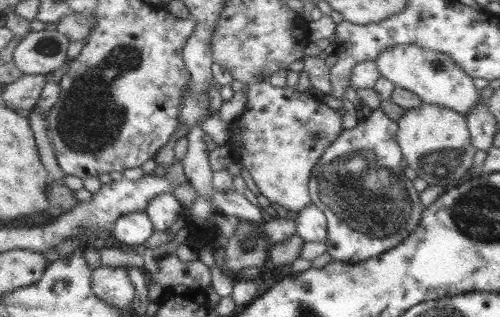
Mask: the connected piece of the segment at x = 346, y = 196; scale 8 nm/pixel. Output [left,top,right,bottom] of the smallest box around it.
[308,108,424,264]

